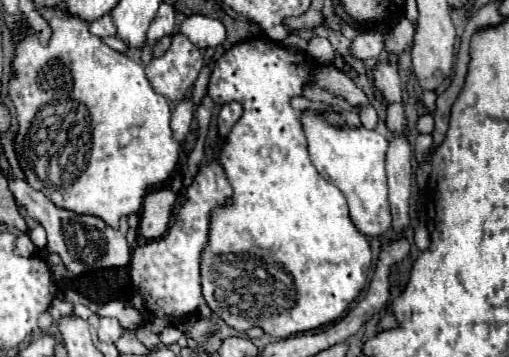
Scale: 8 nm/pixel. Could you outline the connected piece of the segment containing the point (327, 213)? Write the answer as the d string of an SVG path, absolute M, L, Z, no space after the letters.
M252 37L248 41L242 41L238 45L234 45L232 49L228 49L214 65L212 69L212 77L210 77L210 85L208 85L208 95L216 101L216 103L230 103L230 101L238 101L244 107L242 117L238 119L238 123L232 127L232 131L228 133L222 151L220 151L220 163L224 167L224 173L230 181L230 185L234 187L234 195L232 195L232 203L226 207L218 207L212 213L212 221L210 221L210 241L202 253L202 295L208 303L208 307L220 317L224 319L226 325L230 325L236 331L246 331L250 327L260 327L264 329L264 333L276 337L276 339L286 339L288 335L294 333L304 333L304 331L312 331L318 327L324 327L328 323L338 321L338 317L342 317L342 313L346 311L346 307L360 295L362 287L366 285L366 275L368 269L372 265L372 251L370 251L370 243L368 237L364 233L360 233L356 229L356 225L350 219L350 211L346 205L346 199L342 195L342 191L328 183L312 165L310 155L308 155L308 147L306 147L306 137L302 131L302 123L300 123L300 113L294 111L290 107L290 97L300 95L304 83L310 79L312 69L316 67L314 59L310 59L306 53L290 53L286 47L282 47L276 41L270 41L268 37Z

